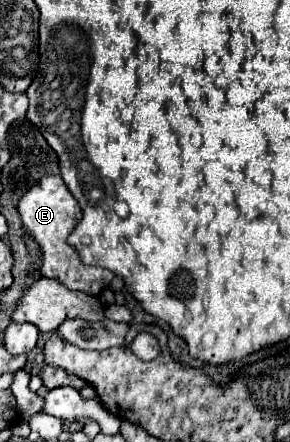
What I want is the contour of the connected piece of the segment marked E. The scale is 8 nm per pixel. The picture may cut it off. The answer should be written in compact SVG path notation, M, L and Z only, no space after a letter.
M42 177L34 187L30 187L30 191L22 195L22 199L18 201L18 213L26 233L32 235L32 239L42 249L42 269L40 269L42 277L58 279L62 281L64 287L70 287L74 291L84 291L88 295L100 295L110 285L114 275L108 269L84 265L78 253L66 243L70 231L82 219L82 211L78 207L78 201L64 185L62 177Z

